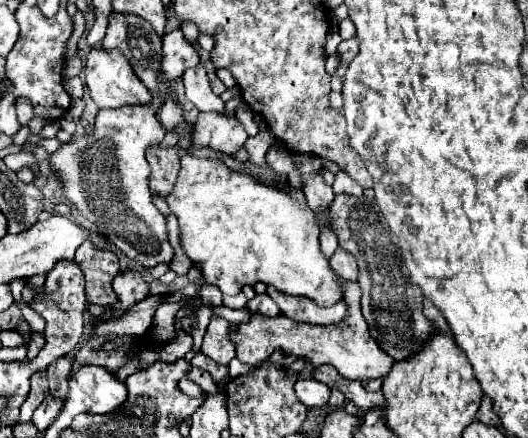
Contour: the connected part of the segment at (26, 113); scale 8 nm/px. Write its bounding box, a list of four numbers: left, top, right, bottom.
[17,98,33,126]

